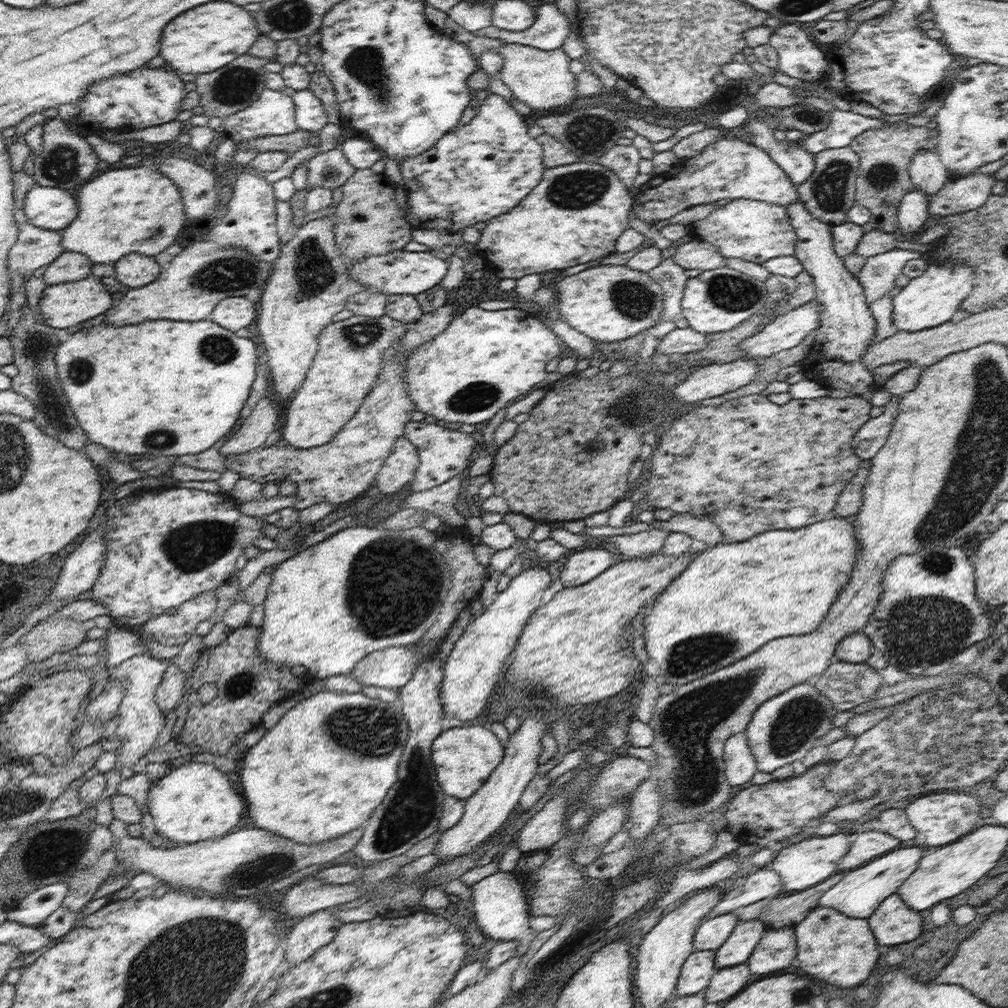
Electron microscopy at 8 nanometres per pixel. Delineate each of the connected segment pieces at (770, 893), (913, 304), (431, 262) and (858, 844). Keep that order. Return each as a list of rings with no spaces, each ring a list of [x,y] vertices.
[[[765,866],[761,868],[753,874],[744,875],[734,890],[723,893],[723,899],[701,920],[701,924],[722,914],[736,913],[742,907],[759,900],[778,896],[784,890],[780,875]]]
[[[931,262],[924,274],[909,281],[893,299],[893,321],[895,328],[908,332],[934,328],[951,320],[962,301],[972,292],[975,274],[969,264],[941,266]]]
[[[401,249],[383,255],[368,255],[364,260],[353,262],[348,267],[350,276],[374,293],[420,296],[426,290],[438,286],[447,273],[449,261],[428,251],[410,252]]]
[[[875,827],[872,832],[866,831],[854,838],[850,852],[840,860],[840,868],[844,870],[854,870],[856,866],[860,868],[862,864],[868,864],[870,860],[898,846],[900,846],[900,840],[896,840],[891,834],[886,834]]]

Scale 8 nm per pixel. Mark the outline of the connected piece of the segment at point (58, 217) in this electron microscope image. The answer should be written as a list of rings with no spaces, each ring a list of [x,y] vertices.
[[[38,186],[28,192],[23,210],[28,223],[62,231],[78,218],[77,200],[68,190]]]

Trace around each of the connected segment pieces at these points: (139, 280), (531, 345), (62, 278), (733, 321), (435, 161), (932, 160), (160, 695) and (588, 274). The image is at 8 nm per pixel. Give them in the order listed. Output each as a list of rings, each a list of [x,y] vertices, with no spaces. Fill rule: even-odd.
[[[134,252],[115,262],[114,275],[124,286],[134,289],[156,280],[161,271],[154,256],[144,256]]]
[[[470,306],[467,310],[462,311],[462,314],[457,318],[453,318],[450,324],[440,333],[435,336],[432,340],[427,343],[421,344],[417,348],[417,351],[413,352],[413,355],[407,360],[405,366],[405,373],[403,379],[405,380],[406,388],[405,391],[410,397],[410,400],[416,405],[417,410],[427,414],[428,419],[431,420],[445,420],[446,422],[460,422],[460,424],[478,424],[478,422],[489,421],[500,408],[508,407],[515,398],[523,396],[527,392],[531,392],[538,382],[546,382],[547,386],[550,387],[553,382],[556,382],[566,375],[562,375],[554,372],[546,372],[546,364],[552,360],[552,358],[559,356],[562,349],[564,349],[563,340],[554,332],[551,328],[546,326],[539,315],[530,314],[524,310],[510,308],[508,310],[482,310],[478,306]]]
[[[64,251],[44,273],[47,286],[82,280],[91,275],[93,262],[80,252]]]
[[[720,267],[705,270],[689,278],[681,301],[681,316],[687,318],[694,330],[702,333],[717,333],[732,330],[754,313],[763,310],[769,295],[765,283],[732,268]]]
[[[490,91],[469,123],[446,133],[426,152],[402,158],[399,167],[408,196],[404,218],[411,230],[460,233],[478,222],[486,223],[518,207],[542,181],[546,170],[542,145],[528,135],[528,128],[524,116],[514,110],[502,96]]]
[[[922,149],[910,164],[910,179],[913,188],[926,192],[932,198],[950,176],[935,150]]]
[[[173,663],[164,672],[161,684],[155,692],[156,703],[164,715],[178,707],[180,699],[183,698],[186,691],[185,681],[186,674],[182,673]]]
[[[598,265],[568,276],[554,285],[561,318],[574,330],[599,342],[618,342],[635,337],[660,318],[664,291],[649,273],[627,265]]]

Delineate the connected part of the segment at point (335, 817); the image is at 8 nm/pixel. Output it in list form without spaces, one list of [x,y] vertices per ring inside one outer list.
[[[320,691],[316,694],[298,702],[294,708],[288,710],[281,720],[268,732],[264,734],[264,738],[248,750],[246,758],[244,758],[244,770],[240,772],[240,782],[242,782],[242,790],[244,790],[244,798],[248,804],[248,812],[254,818],[256,827],[270,832],[275,832],[279,836],[285,836],[298,844],[316,844],[332,840],[339,836],[344,836],[347,832],[352,832],[360,828],[372,816],[375,808],[382,804],[384,797],[387,795],[388,789],[396,782],[396,768],[398,768],[398,760],[402,756],[407,738],[409,737],[409,724],[404,718],[403,712],[400,711],[399,703],[383,702],[379,699],[370,699],[365,696],[362,691],[356,693],[339,694],[332,691]]]

